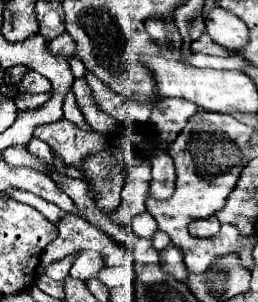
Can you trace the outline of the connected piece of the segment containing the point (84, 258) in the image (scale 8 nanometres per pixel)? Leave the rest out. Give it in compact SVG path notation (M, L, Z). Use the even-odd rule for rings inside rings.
M80 251L80 255L76 257L72 269L70 269L70 275L74 279L80 279L80 281L88 281L88 279L96 279L98 271L104 269L104 257L96 251Z

